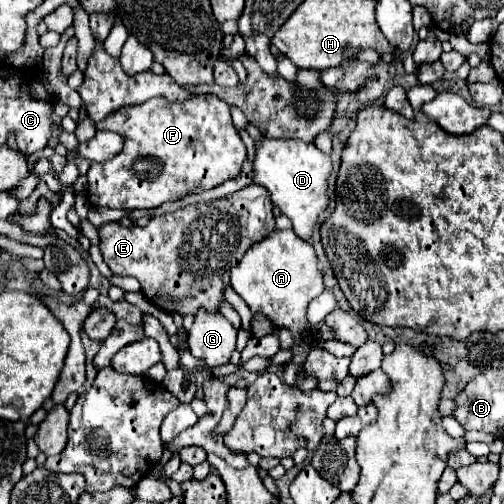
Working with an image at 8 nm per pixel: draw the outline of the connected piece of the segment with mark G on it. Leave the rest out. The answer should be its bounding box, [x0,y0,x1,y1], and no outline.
[187,308,237,368]

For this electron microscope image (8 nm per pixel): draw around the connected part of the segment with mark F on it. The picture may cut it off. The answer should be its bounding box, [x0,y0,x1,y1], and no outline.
[87,94,247,210]

